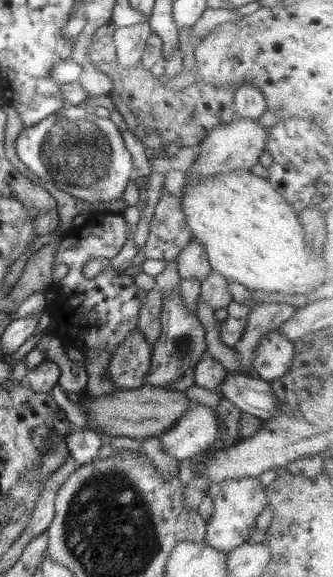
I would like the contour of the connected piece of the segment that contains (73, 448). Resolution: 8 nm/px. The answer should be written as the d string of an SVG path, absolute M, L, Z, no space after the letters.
M73 428L66 437L69 455L80 463L80 465L90 464L99 455L99 449L103 444L101 436L90 428Z

